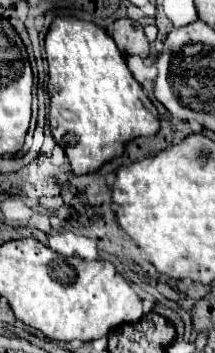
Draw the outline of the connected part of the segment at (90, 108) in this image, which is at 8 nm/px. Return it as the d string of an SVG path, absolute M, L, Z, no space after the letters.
M56 17L46 35L46 59L48 59L48 95L50 95L50 129L54 141L64 149L72 173L86 175L98 171L102 165L124 153L126 143L136 137L156 135L160 131L160 117L152 101L132 77L122 53L114 39L94 23L84 23L76 17Z

